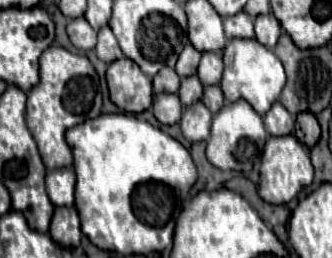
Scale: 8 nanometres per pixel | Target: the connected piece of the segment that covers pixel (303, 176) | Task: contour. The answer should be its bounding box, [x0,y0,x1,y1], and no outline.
[258,134,314,204]

